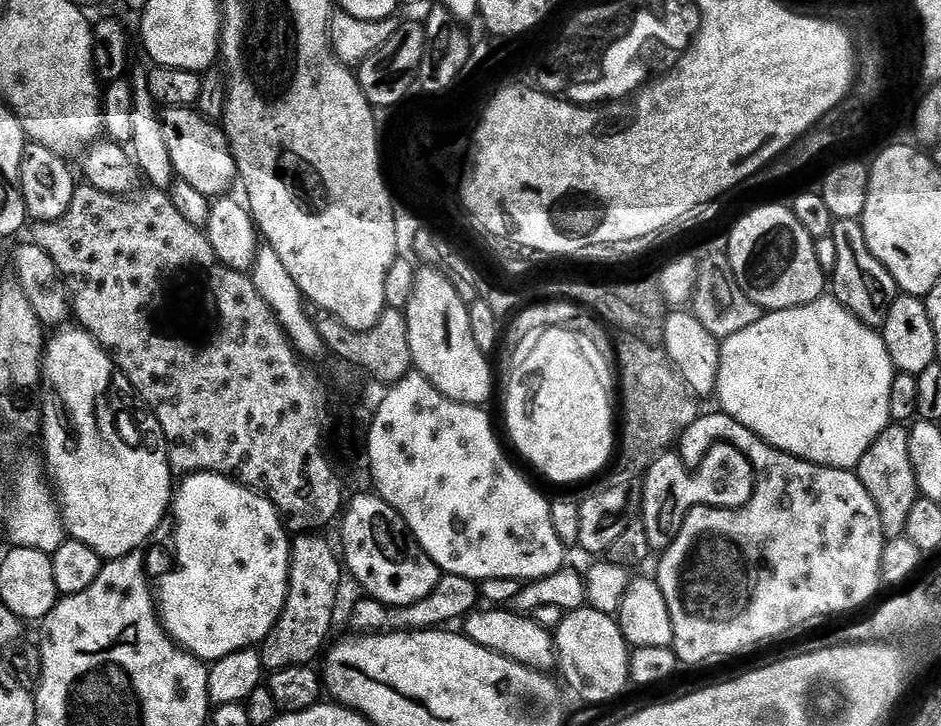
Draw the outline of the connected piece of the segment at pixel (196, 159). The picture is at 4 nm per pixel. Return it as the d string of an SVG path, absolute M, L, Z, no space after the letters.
M167 108L161 113L166 146L169 147L172 168L179 179L184 180L200 194L220 198L236 183L239 172L232 158L228 138L221 125L204 118L197 109Z

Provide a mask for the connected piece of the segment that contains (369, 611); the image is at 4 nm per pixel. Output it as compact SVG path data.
M441 575L438 586L429 596L422 598L422 602L411 604L405 608L394 608L371 598L363 598L356 604L352 612L353 629L364 634L383 634L389 630L436 630L441 626L448 626L451 620L457 622L477 611L482 600L482 588L469 576Z

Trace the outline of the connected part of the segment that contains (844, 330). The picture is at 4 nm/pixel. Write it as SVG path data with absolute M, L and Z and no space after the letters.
M821 298L814 302L810 302L806 306L798 306L797 308L791 308L790 310L778 310L777 312L769 312L761 315L760 320L754 322L754 326L746 326L746 330L738 330L738 334L734 334L733 336L728 337L727 340L723 341L720 346L720 369L718 370L718 382L716 383L715 395L717 397L720 396L719 407L725 414L727 414L727 416L734 417L738 423L750 429L755 436L761 436L766 443L772 444L778 450L789 452L790 455L796 456L799 460L808 460L812 464L821 464L827 468L846 468L852 470L860 463L862 454L866 454L866 450L870 450L872 443L890 427L890 421L892 420L892 415L890 414L890 386L894 382L896 374L896 369L892 367L890 354L884 345L883 335L881 335L879 331L873 330L869 328L868 325L863 324L863 322L861 322L854 314L847 312L847 310L845 310L845 308L834 298Z

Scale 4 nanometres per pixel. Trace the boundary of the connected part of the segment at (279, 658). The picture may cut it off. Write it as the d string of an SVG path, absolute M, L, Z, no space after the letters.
M300 534L291 541L292 561L288 567L288 593L284 609L278 622L274 622L270 634L258 648L269 673L282 670L286 666L311 665L312 659L316 655L319 657L329 643L328 635L332 632L336 603L340 600L342 560L337 549L336 552L332 549L330 541L316 535Z

